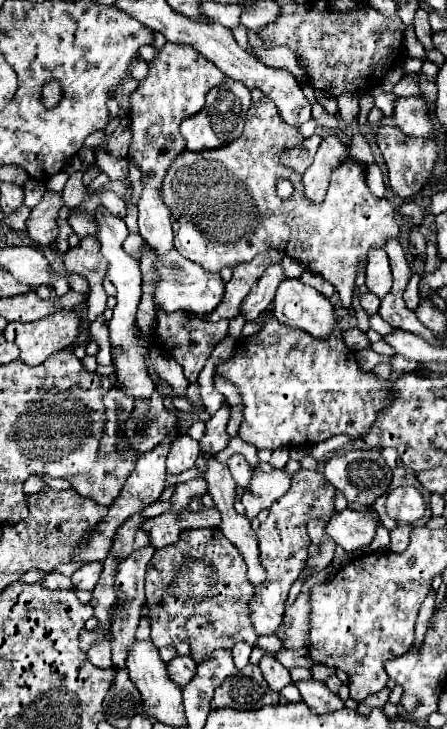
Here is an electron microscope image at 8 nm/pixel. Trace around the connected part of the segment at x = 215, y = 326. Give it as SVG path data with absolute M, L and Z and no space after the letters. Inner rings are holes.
M158 309L158 319L156 319L156 331L154 331L154 343L158 349L166 351L176 363L182 365L184 375L190 383L198 379L198 373L210 359L216 343L220 343L228 335L228 323L230 321L208 321L206 317L200 317L196 313L186 313L186 311L174 311L166 313Z

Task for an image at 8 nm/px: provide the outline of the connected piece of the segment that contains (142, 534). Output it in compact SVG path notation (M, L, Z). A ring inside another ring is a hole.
M136 513L136 515L128 517L122 523L122 527L118 527L118 531L116 531L118 537L114 537L112 547L118 549L118 553L122 553L122 557L126 553L130 553L130 549L140 549L146 541L150 541L148 531L144 529L144 523L146 523L146 519L142 517L142 513Z

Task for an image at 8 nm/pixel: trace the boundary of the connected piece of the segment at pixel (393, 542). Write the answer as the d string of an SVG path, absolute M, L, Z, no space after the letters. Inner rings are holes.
M400 525L392 529L390 531L390 551L402 553L410 543L410 531L412 531L412 525Z

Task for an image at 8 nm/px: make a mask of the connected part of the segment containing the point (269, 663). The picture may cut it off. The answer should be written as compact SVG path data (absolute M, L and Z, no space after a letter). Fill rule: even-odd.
M264 653L264 657L260 659L260 669L262 669L262 675L268 681L270 689L274 689L274 691L280 691L284 685L292 683L290 671L272 653Z

